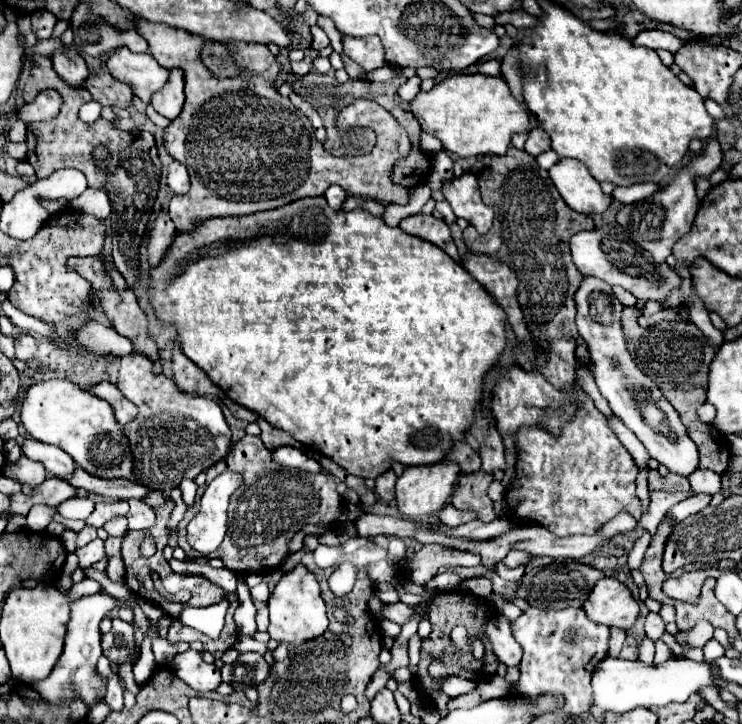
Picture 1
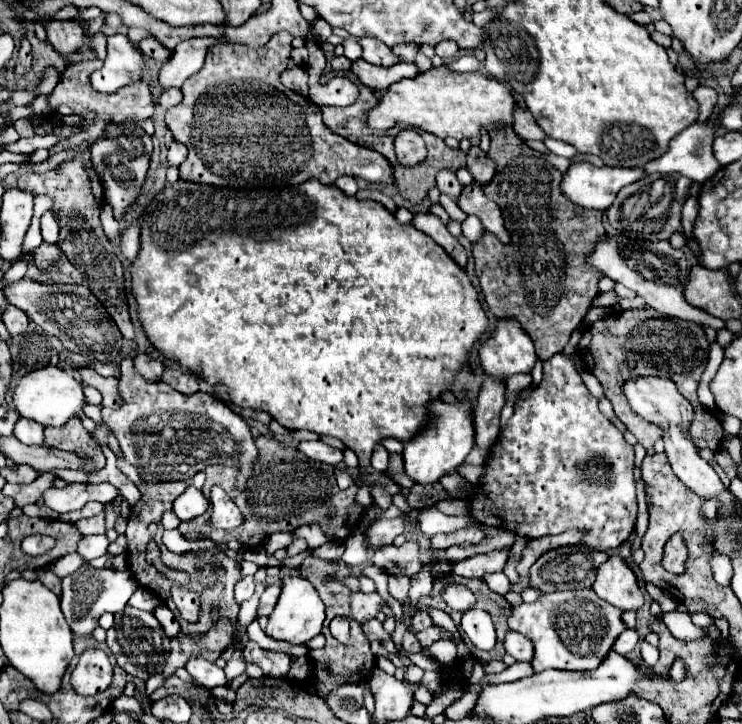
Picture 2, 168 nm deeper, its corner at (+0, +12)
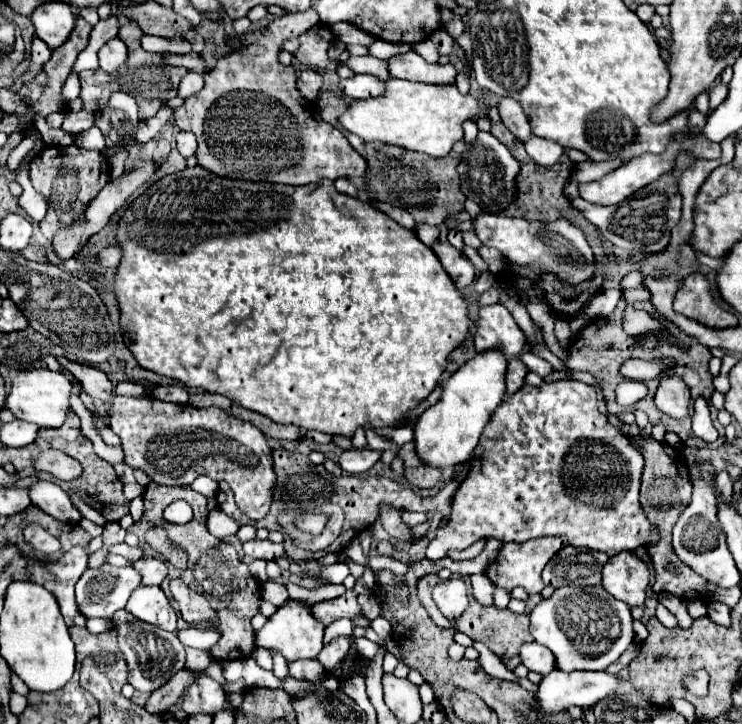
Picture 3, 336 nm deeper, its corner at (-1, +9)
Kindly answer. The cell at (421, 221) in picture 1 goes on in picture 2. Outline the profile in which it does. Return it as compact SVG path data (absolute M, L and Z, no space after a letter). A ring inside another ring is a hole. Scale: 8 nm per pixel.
M415 212L413 214L413 222L411 222L417 230L425 232L427 236L431 236L439 246L443 246L445 252L449 252L449 256L465 266L467 262L467 254L465 254L465 248L459 244L459 240L447 230L447 226L441 222L439 216L431 214L431 212Z

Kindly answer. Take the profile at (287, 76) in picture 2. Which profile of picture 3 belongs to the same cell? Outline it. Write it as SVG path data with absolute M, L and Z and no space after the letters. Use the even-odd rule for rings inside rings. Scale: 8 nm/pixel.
M304 69L298 77L298 91L302 93L304 99L316 101L318 93L322 89L322 75L316 69Z

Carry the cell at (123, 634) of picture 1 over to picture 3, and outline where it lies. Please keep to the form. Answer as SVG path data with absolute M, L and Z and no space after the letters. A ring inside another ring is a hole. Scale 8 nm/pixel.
M124 609L112 617L112 623L118 629L118 643L128 661L128 683L136 691L152 693L154 689L166 685L172 679L172 675L176 675L184 667L186 651L174 633L168 633L168 631L162 631L160 627L142 623L140 619L136 619L134 615L130 615Z

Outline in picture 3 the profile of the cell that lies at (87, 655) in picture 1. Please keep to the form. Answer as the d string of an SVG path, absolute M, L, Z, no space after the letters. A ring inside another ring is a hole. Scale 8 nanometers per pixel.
M102 565L98 569L88 569L80 581L76 583L76 601L80 607L80 613L86 618L112 619L116 611L124 609L128 603L128 597L136 587L140 587L142 575L132 567L112 567L112 565Z

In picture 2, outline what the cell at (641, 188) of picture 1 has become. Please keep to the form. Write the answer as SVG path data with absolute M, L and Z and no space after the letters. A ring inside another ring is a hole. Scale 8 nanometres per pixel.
M705 122L705 124L691 124L689 128L685 128L685 132L681 132L679 136L675 136L669 144L669 150L665 152L665 156L659 156L657 160L651 160L649 164L643 166L643 172L647 176L651 174L673 174L679 172L687 178L691 178L693 182L703 184L705 180L709 180L721 166L717 164L717 160L713 158L713 132L715 132L715 124L713 122Z

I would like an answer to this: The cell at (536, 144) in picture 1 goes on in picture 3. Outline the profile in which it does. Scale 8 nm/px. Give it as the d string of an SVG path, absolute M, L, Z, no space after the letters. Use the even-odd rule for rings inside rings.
M502 97L498 101L498 113L502 117L502 123L520 139L520 141L526 141L532 131L530 131L530 123L522 111L522 107L516 103L516 99L510 99L510 97Z

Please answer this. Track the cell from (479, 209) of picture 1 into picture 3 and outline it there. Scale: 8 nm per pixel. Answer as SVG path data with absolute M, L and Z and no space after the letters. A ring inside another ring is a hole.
M480 213L476 221L472 221L476 227L478 239L486 247L494 247L506 255L506 259L520 267L532 267L532 271L540 277L546 273L556 275L560 281L568 285L584 283L596 275L594 269L594 253L590 245L584 239L584 233L574 227L566 219L558 219L552 223L542 221L526 221L526 219L512 219L506 215L490 215Z

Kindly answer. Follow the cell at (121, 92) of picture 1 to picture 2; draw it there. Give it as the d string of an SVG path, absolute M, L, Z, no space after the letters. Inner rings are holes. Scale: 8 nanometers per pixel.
M94 59L69 64L67 70L61 74L59 84L53 88L53 92L47 96L47 102L51 108L67 105L72 108L73 113L79 115L85 120L105 120L105 122L115 122L121 124L127 118L149 118L155 112L153 100L151 100L151 86L147 82L133 82L115 94L107 94L107 100L101 100L101 92L93 90L91 86L90 75L93 71L100 69L103 61Z

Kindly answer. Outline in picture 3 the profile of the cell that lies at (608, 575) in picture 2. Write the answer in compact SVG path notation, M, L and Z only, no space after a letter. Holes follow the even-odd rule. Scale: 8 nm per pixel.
M622 551L608 559L602 571L602 587L630 607L644 605L650 581L648 565L630 551Z

